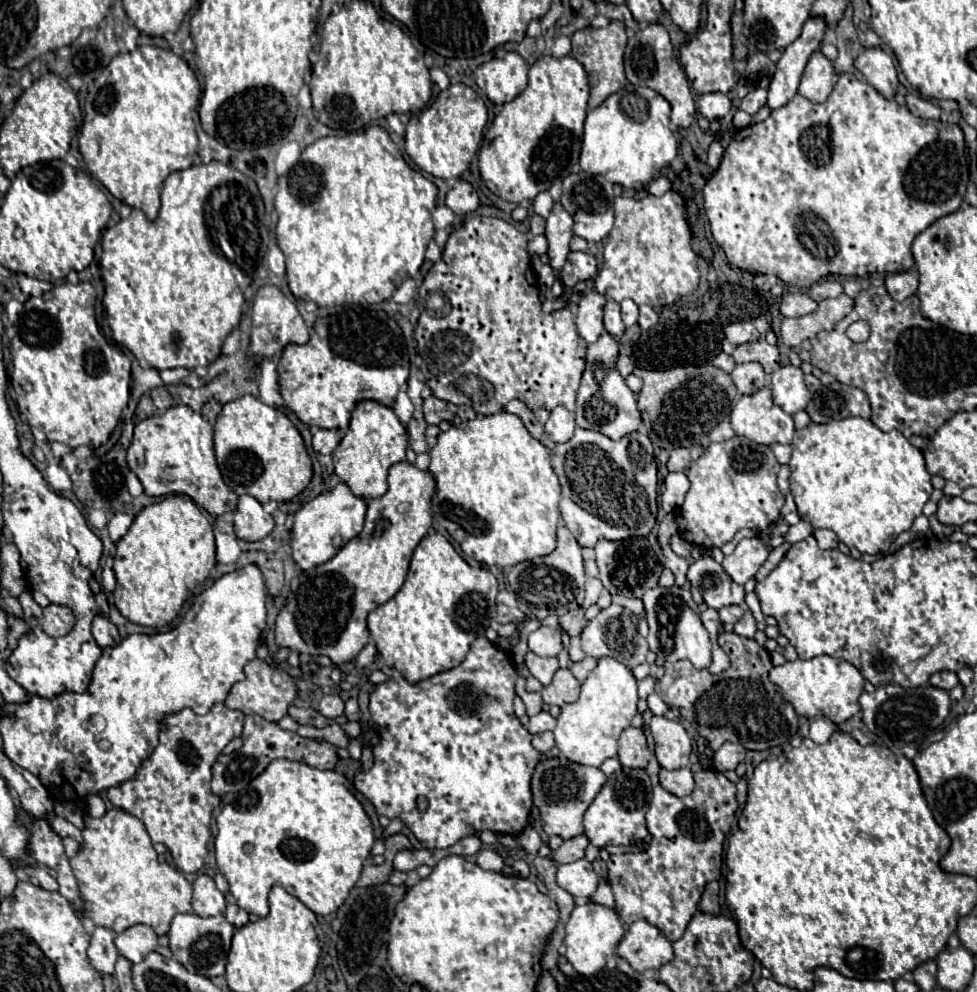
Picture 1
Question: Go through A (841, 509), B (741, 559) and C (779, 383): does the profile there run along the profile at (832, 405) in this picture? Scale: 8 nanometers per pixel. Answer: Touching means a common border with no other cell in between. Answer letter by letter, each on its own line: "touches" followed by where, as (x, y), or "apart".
A: touches (840, 419)
B: apart
C: touches (808, 401)

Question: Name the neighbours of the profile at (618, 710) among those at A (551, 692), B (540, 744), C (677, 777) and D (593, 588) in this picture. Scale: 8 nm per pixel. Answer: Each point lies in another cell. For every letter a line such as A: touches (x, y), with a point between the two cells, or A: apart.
A: touches (576, 699)
B: touches (554, 738)
C: apart
D: apart

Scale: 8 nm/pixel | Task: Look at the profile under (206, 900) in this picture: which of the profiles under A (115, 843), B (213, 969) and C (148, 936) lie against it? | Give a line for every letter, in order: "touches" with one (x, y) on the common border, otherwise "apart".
A: touches (191, 898)
B: touches (207, 916)
C: apart

